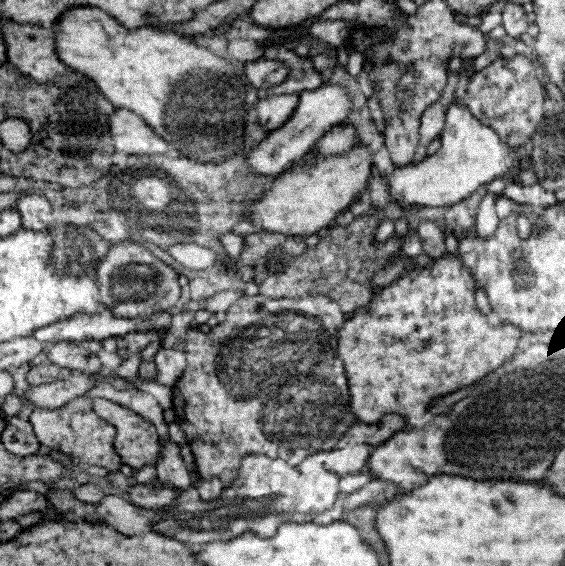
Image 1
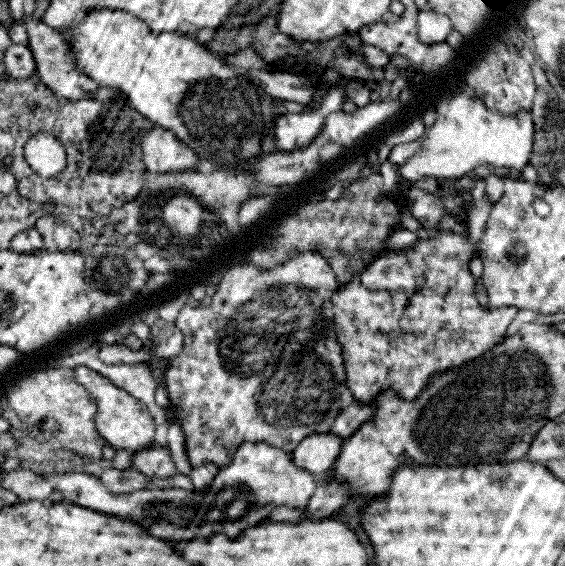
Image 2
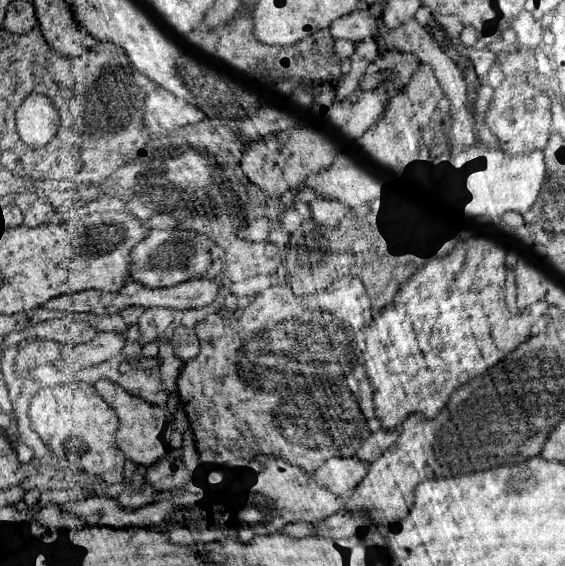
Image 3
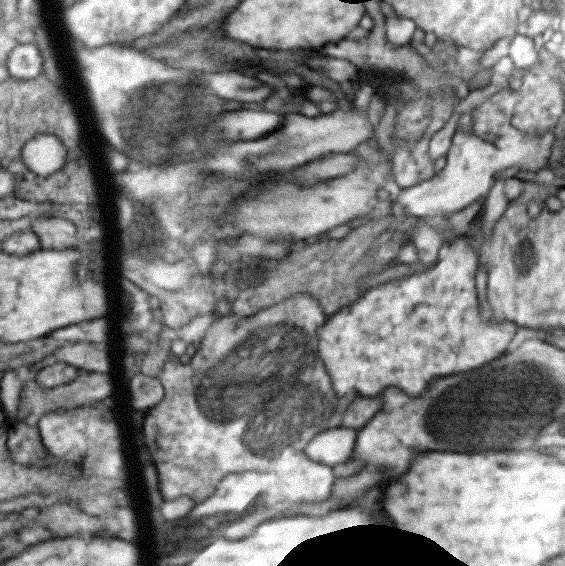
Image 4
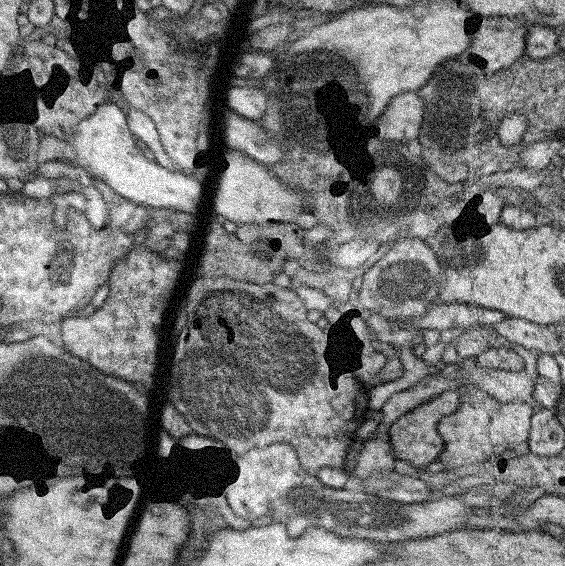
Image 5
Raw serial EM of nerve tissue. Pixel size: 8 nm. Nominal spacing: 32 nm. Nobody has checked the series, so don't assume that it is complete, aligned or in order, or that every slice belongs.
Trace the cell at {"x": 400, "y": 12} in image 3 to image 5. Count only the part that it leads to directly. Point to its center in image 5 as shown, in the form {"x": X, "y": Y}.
{"x": 178, "y": 0}

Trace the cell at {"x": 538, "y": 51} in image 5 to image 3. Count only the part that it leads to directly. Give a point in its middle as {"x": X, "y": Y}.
{"x": 20, "y": 17}

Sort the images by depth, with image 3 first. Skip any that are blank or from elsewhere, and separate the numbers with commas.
3, 2, 4, 1, 5

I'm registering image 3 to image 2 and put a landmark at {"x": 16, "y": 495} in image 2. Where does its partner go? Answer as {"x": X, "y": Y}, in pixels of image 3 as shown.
{"x": 42, "y": 527}

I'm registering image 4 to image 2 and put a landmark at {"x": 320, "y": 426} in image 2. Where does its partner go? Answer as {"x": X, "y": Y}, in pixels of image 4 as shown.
{"x": 328, "y": 422}

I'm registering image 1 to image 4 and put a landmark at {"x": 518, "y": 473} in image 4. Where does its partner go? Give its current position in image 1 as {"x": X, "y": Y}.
{"x": 523, "y": 507}

